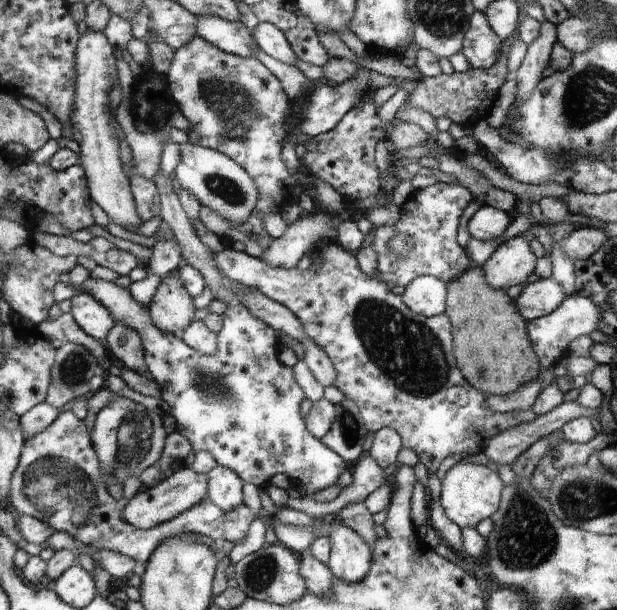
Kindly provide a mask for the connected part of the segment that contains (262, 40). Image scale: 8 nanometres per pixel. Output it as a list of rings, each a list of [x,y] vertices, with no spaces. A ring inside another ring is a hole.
[[[260,23],[256,28],[254,40],[267,56],[283,64],[297,67],[299,59],[291,50],[284,34],[274,24]]]

